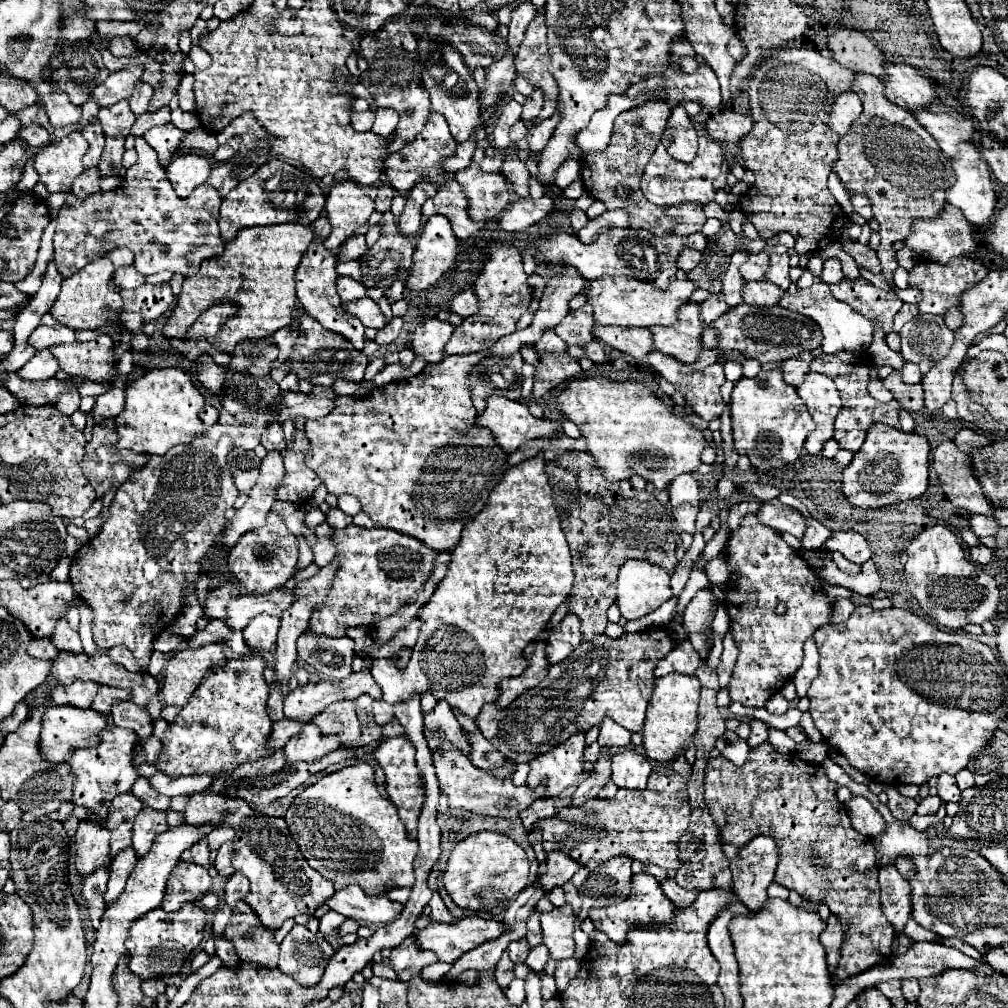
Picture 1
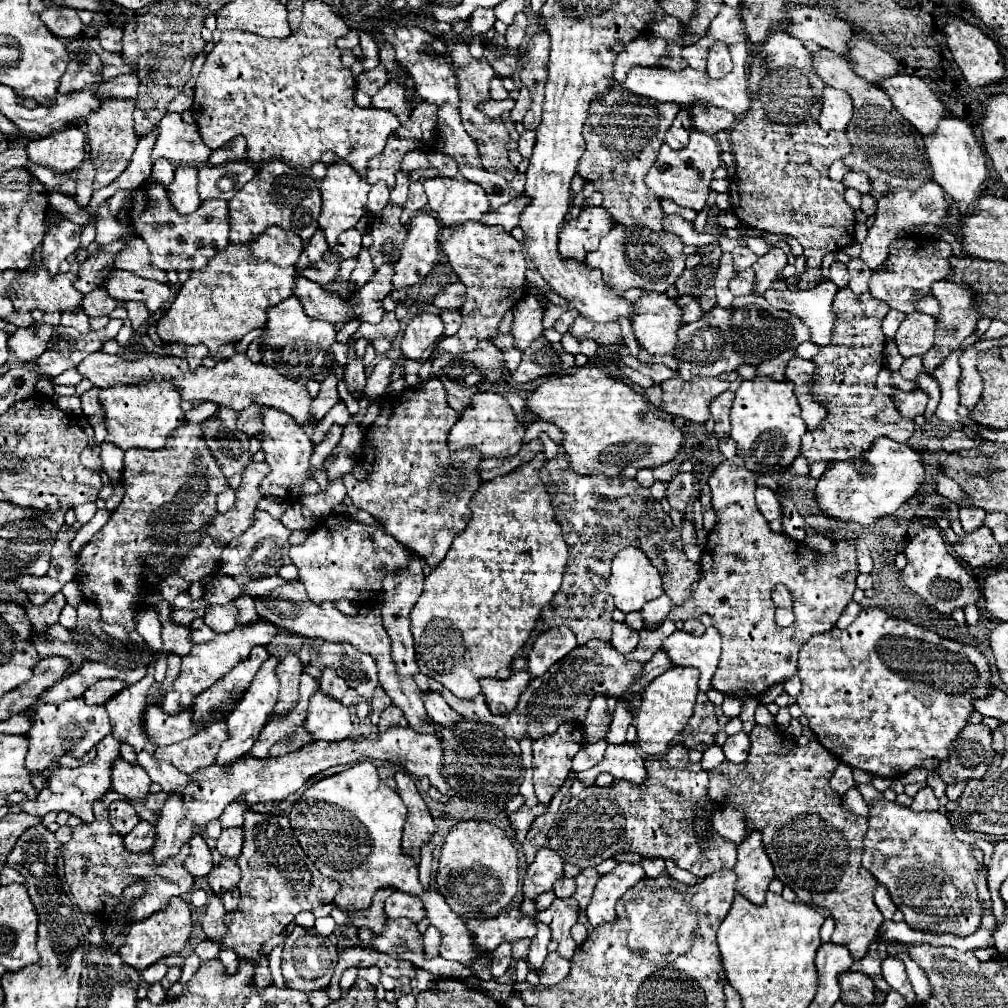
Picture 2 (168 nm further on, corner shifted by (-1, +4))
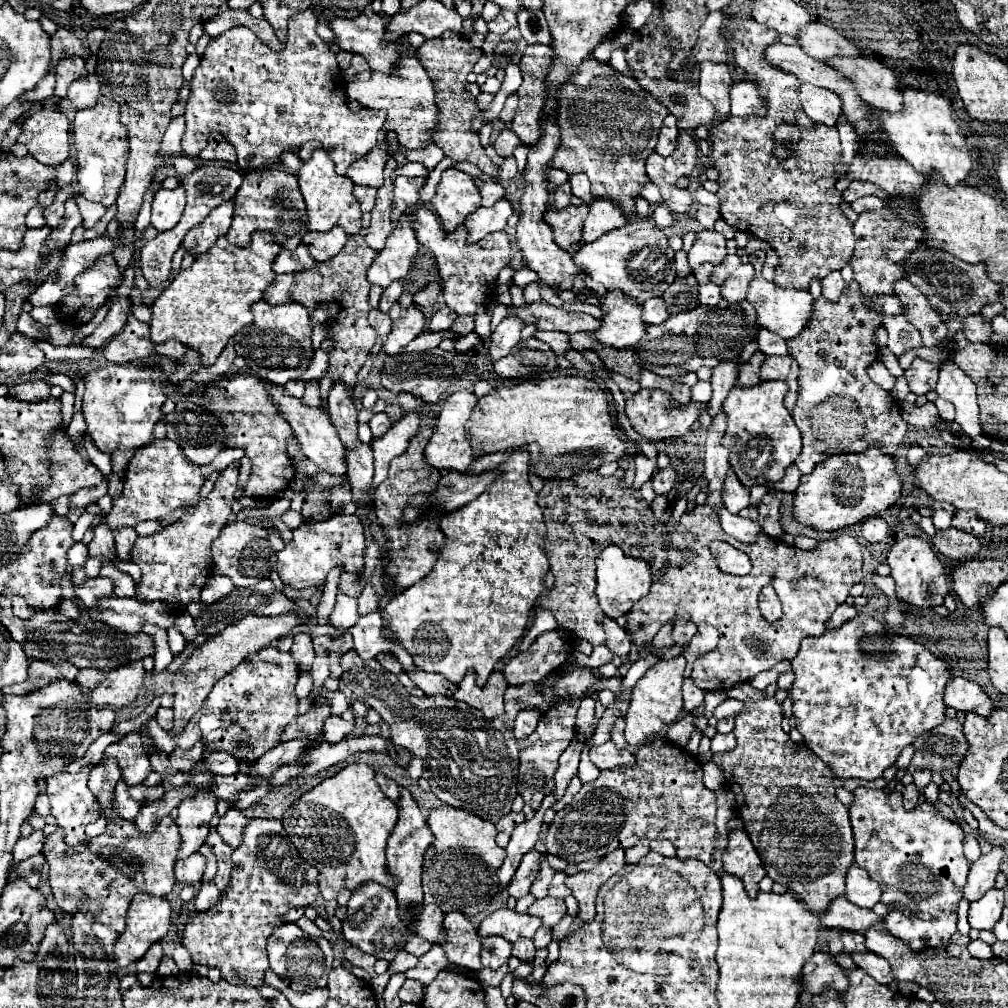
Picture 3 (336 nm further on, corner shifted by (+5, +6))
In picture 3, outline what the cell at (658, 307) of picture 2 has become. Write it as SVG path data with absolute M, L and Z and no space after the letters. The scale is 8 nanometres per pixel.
M614 289L600 297L600 309L604 313L602 325L596 333L590 333L592 339L614 349L628 349L640 343L646 329L640 305Z

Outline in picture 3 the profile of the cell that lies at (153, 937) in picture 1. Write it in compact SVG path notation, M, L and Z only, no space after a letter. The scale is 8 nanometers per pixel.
M136 895L126 913L126 929L114 945L116 963L130 967L136 963L152 943L160 941L170 927L172 909L164 897Z

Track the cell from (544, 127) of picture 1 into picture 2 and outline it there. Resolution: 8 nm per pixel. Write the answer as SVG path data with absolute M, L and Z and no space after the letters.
M526 129L526 131L520 135L520 139L518 139L518 151L520 151L520 155L522 155L524 159L528 159L528 157L532 155L534 135L536 135L534 129Z

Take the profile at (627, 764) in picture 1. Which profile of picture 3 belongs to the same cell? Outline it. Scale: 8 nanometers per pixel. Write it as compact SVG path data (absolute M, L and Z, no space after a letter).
M612 741L592 747L590 749L590 761L598 769L612 769L616 765L624 765L624 759L620 757L620 751L616 749L616 745Z

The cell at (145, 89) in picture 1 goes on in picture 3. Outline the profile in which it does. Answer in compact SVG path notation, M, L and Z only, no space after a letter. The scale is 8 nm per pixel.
M86 75L76 79L70 87L68 87L68 95L64 99L58 101L58 105L62 109L86 109L96 105L96 99L100 95L100 81L96 75Z

